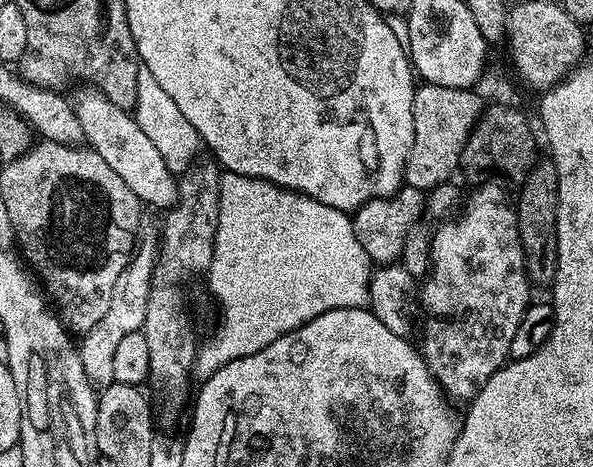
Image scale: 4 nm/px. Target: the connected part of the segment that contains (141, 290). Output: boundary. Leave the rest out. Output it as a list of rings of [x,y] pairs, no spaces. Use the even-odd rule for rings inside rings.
[[[149,217],[143,218],[138,224],[134,253],[131,255],[130,263],[124,269],[124,273],[120,273],[120,277],[116,277],[116,285],[112,288],[112,298],[110,298],[107,311],[104,312],[104,317],[100,317],[100,321],[96,321],[96,325],[92,325],[92,329],[88,329],[88,333],[81,336],[80,342],[77,344],[87,381],[95,389],[111,386],[114,383],[112,360],[117,346],[120,345],[120,340],[128,337],[128,333],[142,330],[144,313],[148,311],[150,282],[154,276],[154,265],[159,254],[160,235],[156,230],[156,223],[153,223]]]

